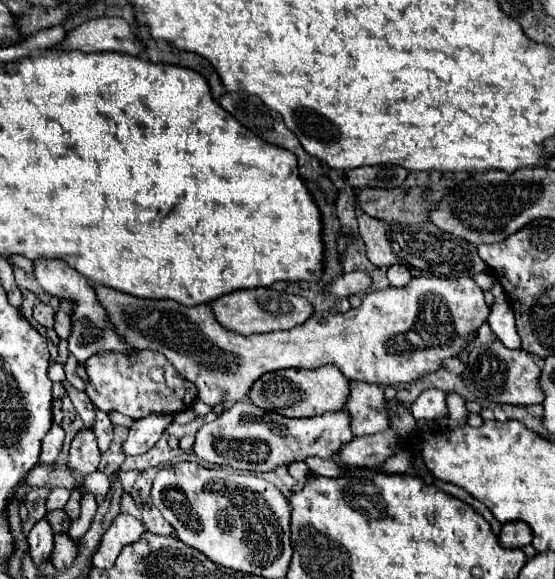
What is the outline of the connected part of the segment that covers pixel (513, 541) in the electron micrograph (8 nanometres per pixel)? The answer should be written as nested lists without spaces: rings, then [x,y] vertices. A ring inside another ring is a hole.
[[[511,521],[505,523],[501,527],[501,535],[499,535],[499,543],[503,547],[511,547],[511,549],[521,549],[525,545],[531,543],[531,527],[523,521]]]

